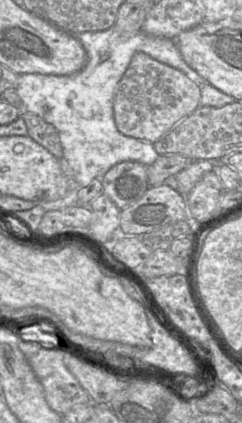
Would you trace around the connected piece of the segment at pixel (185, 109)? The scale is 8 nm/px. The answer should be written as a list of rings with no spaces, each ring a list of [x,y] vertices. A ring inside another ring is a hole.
[[[137,52],[120,80],[114,99],[114,119],[118,130],[130,137],[152,143],[200,106],[200,87],[183,72]]]

